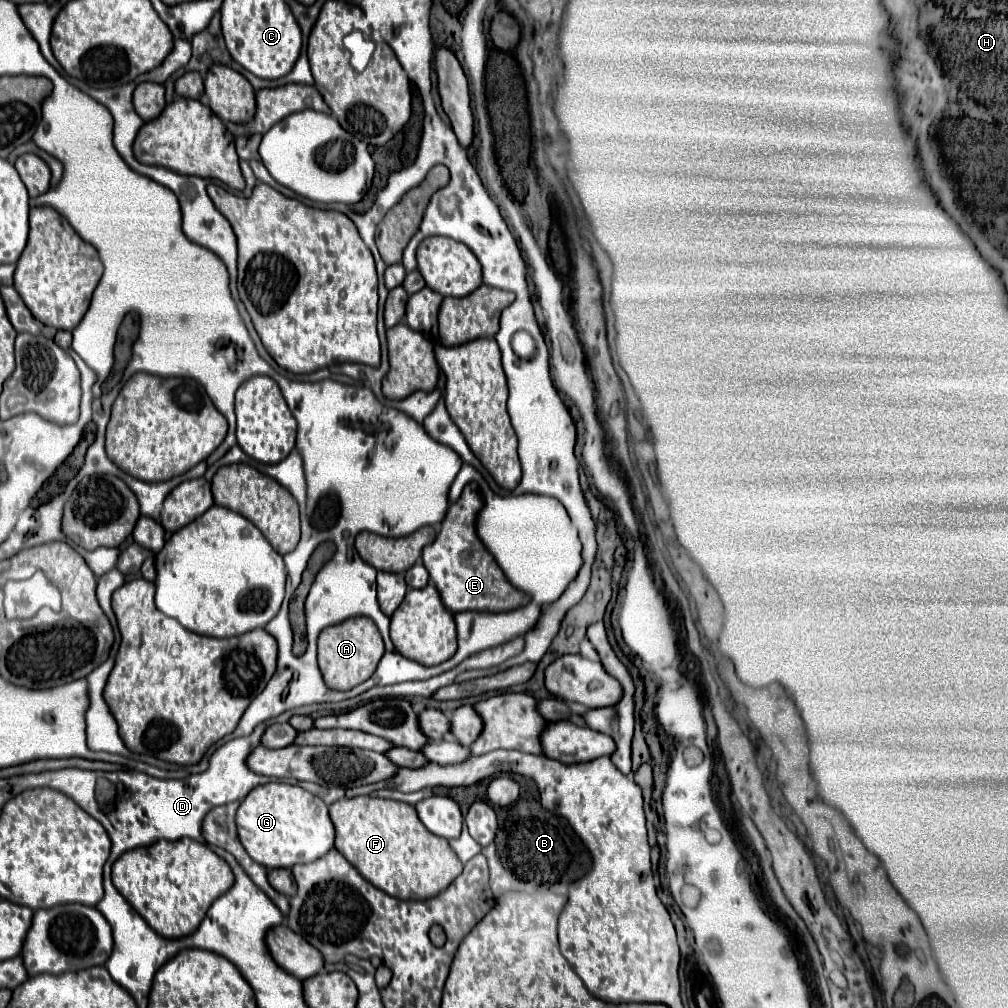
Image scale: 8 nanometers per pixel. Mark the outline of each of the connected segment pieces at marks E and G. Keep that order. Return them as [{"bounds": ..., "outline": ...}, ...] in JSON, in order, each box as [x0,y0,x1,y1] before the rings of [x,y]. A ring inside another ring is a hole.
[{"bounds":[423,482,529,612],"outline":[[[469,482],[461,498],[449,508],[445,520],[441,522],[435,542],[423,548],[423,564],[429,572],[429,578],[439,590],[445,608],[451,612],[465,612],[465,610],[507,612],[507,610],[517,610],[529,602],[529,596],[517,590],[505,578],[503,570],[497,566],[491,552],[479,540],[475,522],[481,508],[483,508],[483,496],[479,492],[479,486],[477,482]],[[463,550],[471,552],[469,560],[457,560],[457,554],[461,554]]]},{"bounds":[237,782,335,870],"outline":[[[269,782],[253,788],[237,810],[237,830],[239,830],[239,840],[245,846],[247,854],[269,870],[307,864],[307,862],[319,860],[331,848],[335,848],[335,826],[329,816],[329,806],[321,798],[303,790],[301,786],[285,784],[285,782]]]}]

